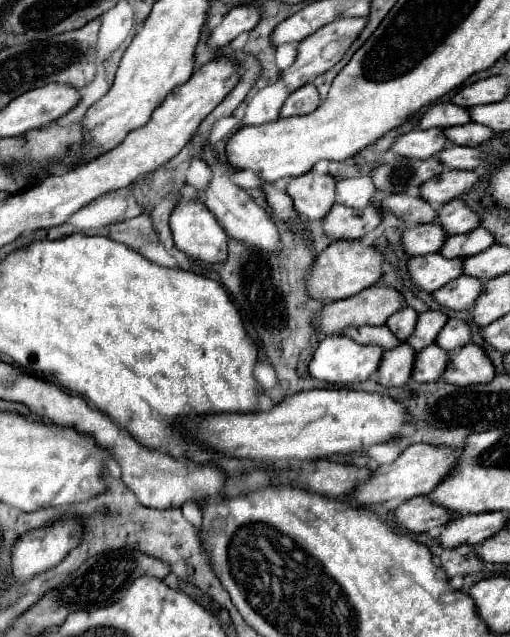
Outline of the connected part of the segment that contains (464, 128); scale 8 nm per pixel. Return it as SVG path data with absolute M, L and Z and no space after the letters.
M466 123L466 125L456 125L456 127L448 127L444 131L446 139L454 145L480 145L484 141L488 141L492 137L492 131L484 125L478 123Z

